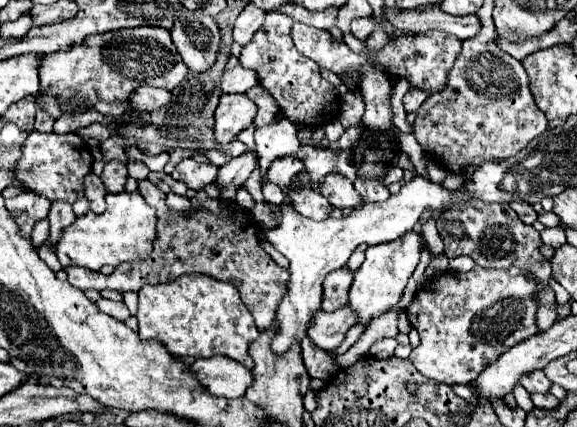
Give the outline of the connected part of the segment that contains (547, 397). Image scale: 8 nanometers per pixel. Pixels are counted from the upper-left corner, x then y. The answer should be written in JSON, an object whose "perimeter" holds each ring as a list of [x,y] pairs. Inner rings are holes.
{"perimeter":[[[534,394],[532,396],[532,402],[534,402],[534,406],[536,408],[546,408],[546,410],[552,410],[560,400],[558,398],[554,398],[552,394],[544,394],[544,396],[540,396],[540,394]]]}

